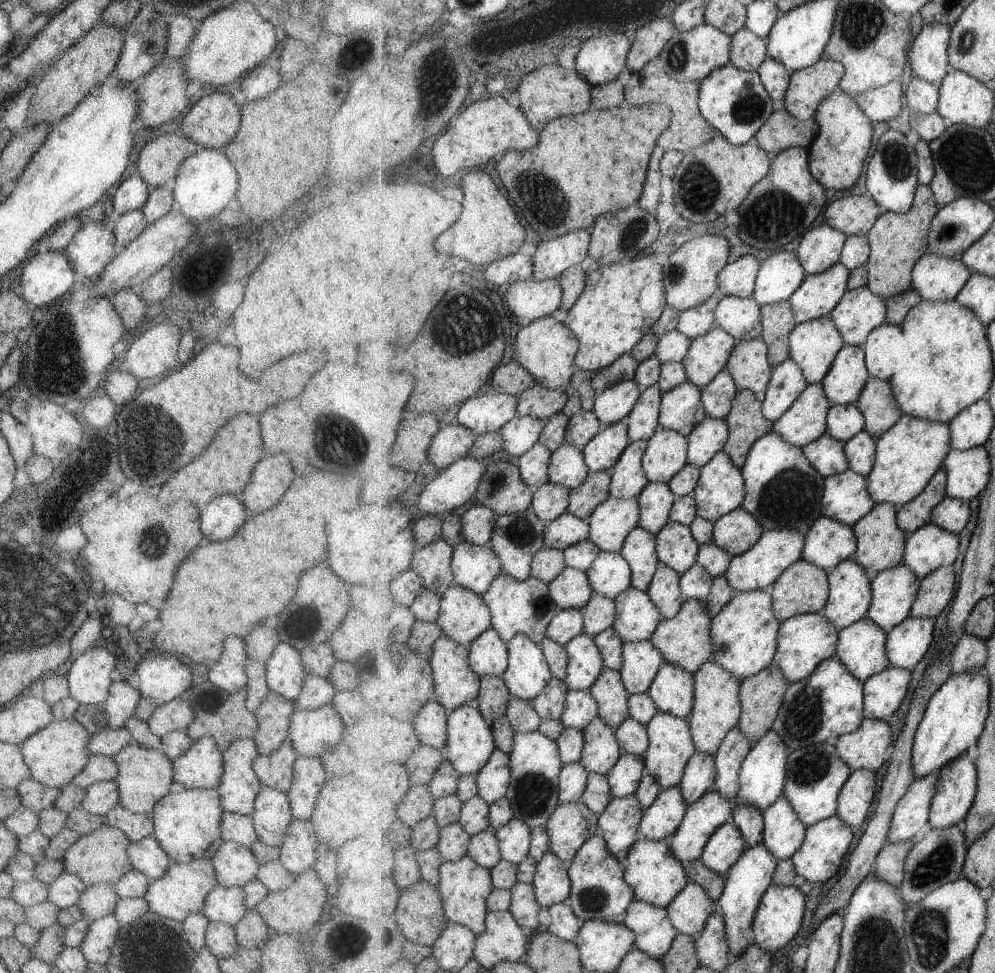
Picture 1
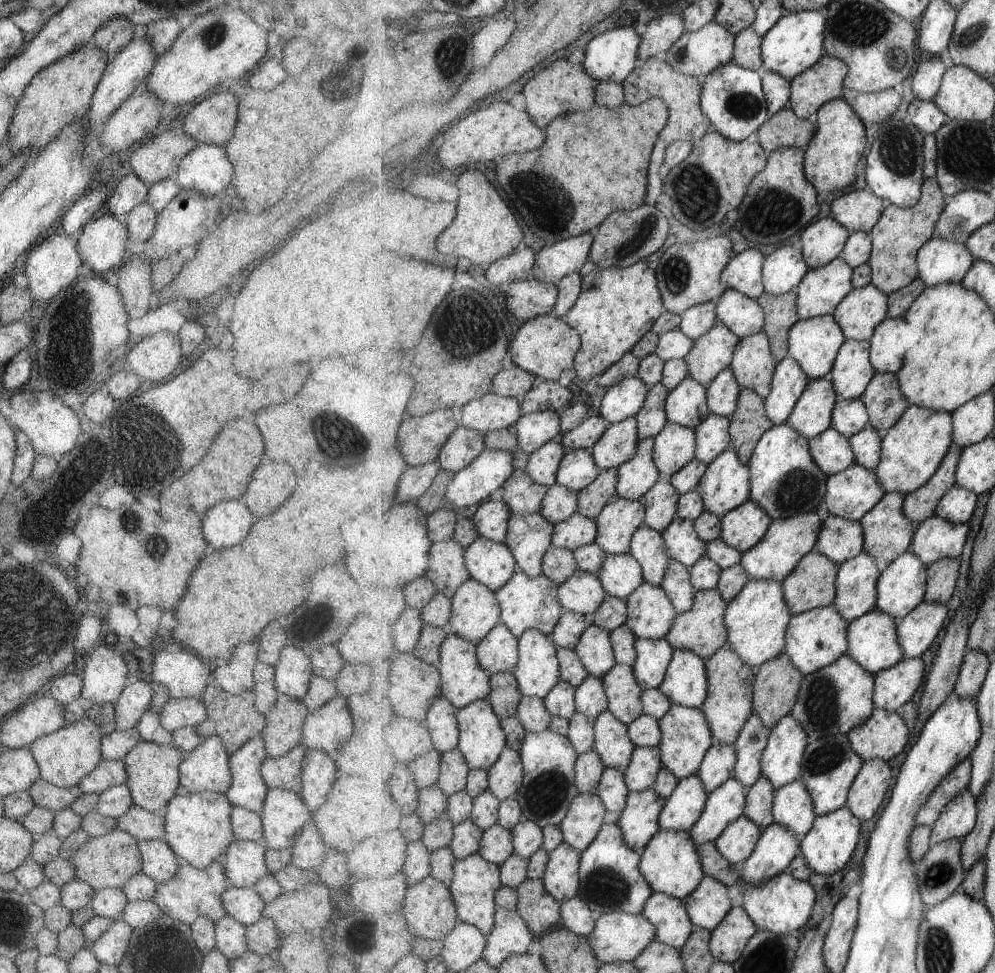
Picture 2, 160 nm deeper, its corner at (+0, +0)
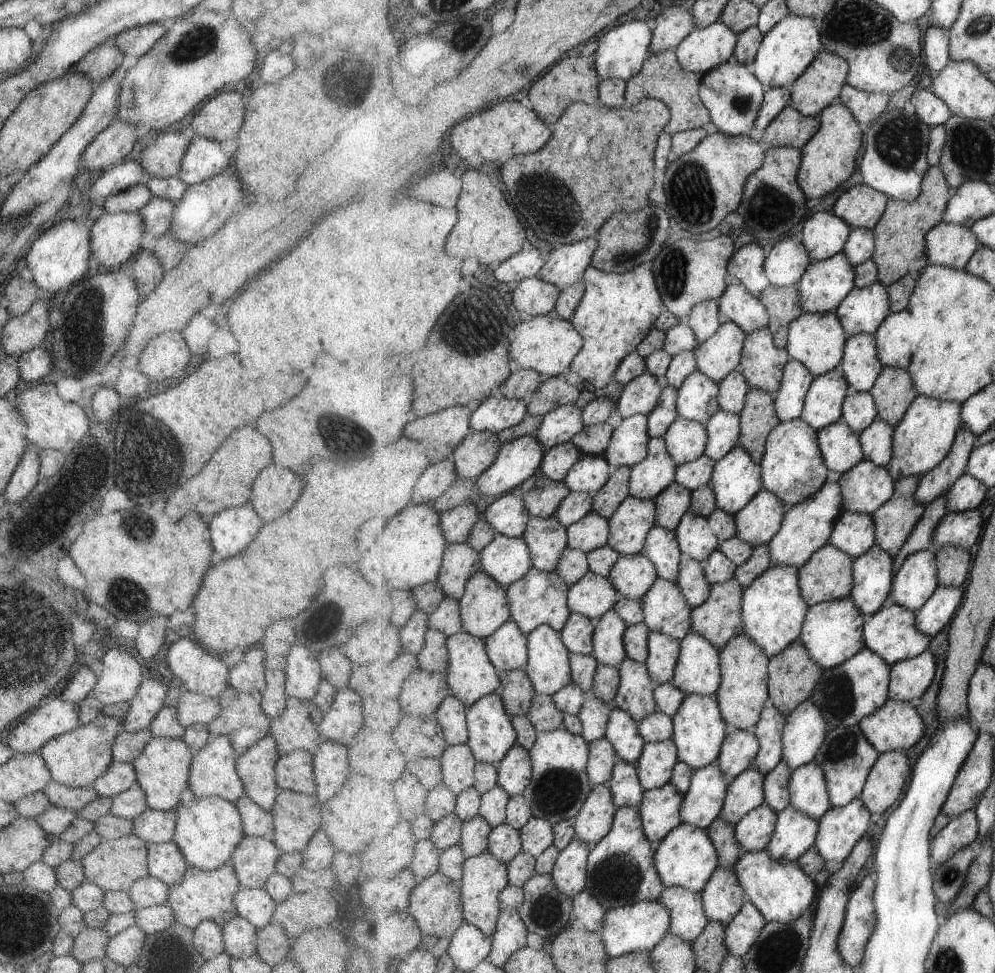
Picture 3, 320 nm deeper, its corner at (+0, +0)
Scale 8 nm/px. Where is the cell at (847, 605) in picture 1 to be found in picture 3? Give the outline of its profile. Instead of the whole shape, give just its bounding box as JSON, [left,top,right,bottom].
[851,545,897,616]

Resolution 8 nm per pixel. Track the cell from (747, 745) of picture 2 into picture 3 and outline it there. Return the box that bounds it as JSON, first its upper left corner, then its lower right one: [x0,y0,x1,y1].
[753,699,788,774]

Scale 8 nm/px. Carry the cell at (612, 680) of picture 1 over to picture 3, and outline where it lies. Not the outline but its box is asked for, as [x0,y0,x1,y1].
[614,657,660,723]

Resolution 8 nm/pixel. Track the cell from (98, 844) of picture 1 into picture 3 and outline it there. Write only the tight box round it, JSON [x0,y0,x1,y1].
[80,834,148,892]

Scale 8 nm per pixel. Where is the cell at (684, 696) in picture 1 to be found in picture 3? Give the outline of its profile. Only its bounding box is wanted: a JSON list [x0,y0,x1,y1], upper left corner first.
[672,631,722,695]

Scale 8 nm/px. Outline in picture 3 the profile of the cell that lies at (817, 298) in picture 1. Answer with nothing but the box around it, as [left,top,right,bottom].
[797,252,857,313]

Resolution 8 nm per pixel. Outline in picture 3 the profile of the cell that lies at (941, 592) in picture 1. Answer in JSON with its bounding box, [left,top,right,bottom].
[936,545,973,587]

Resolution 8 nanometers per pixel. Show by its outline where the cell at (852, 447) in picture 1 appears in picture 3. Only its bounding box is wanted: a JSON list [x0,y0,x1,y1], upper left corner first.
[860,419,895,467]

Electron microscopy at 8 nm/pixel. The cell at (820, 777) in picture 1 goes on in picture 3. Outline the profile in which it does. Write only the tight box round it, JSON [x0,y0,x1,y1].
[815,725,881,807]

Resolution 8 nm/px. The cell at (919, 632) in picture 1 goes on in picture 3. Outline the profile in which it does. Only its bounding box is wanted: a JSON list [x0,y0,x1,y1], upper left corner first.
[916,585,966,636]

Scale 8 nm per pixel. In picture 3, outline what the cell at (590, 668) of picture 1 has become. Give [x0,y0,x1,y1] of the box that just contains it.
[593,607,629,667]

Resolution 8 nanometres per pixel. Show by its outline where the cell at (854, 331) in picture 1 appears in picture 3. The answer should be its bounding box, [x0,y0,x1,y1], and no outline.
[835,282,892,336]

